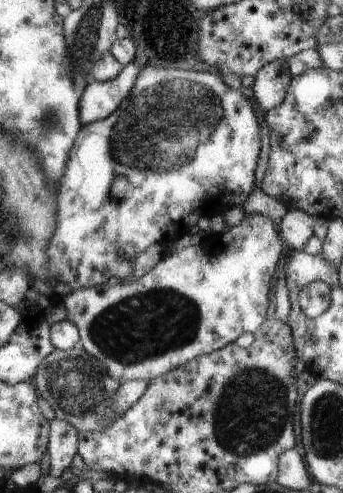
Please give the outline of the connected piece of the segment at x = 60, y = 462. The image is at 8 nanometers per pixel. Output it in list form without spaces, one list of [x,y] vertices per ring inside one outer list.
[[[60,419],[51,420],[49,430],[50,467],[47,476],[61,477],[66,468],[71,468],[77,453],[78,431]]]

